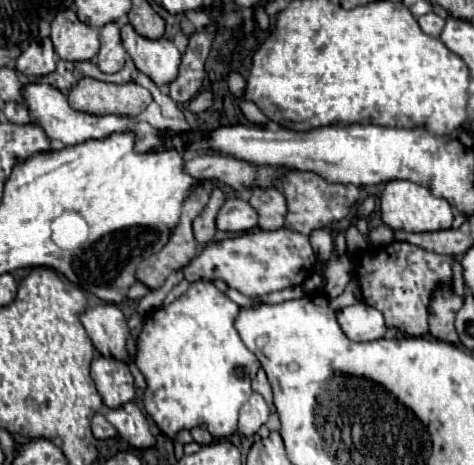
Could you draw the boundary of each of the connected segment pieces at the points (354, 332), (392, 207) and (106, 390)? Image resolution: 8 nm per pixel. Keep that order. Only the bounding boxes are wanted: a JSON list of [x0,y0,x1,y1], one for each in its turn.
[[337,302,387,342],[381,180,453,232],[91,356,135,408]]

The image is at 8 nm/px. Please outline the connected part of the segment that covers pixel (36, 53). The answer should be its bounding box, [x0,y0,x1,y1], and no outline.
[17,38,57,76]

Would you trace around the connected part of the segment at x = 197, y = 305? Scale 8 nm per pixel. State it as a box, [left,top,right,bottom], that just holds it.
[135,282,261,440]

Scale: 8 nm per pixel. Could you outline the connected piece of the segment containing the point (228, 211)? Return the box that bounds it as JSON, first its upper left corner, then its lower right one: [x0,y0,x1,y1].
[217,198,257,232]

